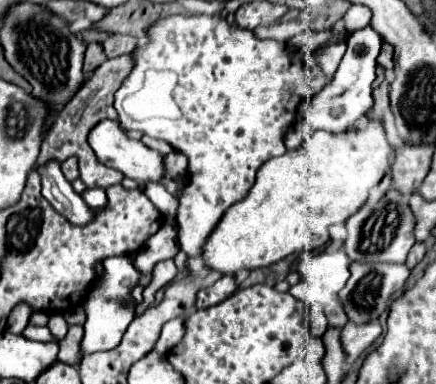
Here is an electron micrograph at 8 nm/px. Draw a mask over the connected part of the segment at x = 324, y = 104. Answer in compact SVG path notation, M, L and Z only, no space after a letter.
M360 29L350 33L350 37L346 39L346 53L338 65L338 71L334 73L332 81L326 83L326 87L304 105L304 119L308 121L308 125L312 127L312 131L330 131L330 133L346 133L348 129L352 129L354 121L358 117L364 117L372 105L372 81L376 77L376 57L382 45L382 37L372 29Z

